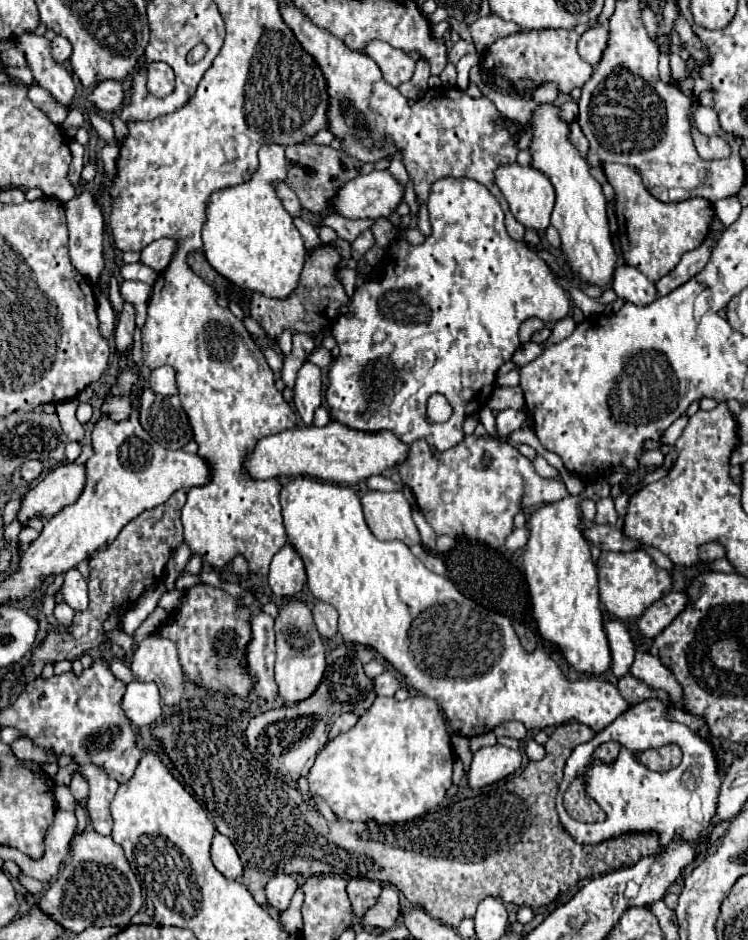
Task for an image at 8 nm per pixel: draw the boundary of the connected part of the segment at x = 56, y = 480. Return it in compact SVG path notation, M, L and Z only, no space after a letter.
M65 462L51 470L37 486L31 486L17 512L17 520L25 526L31 518L51 518L69 502L75 502L85 488L85 466Z

